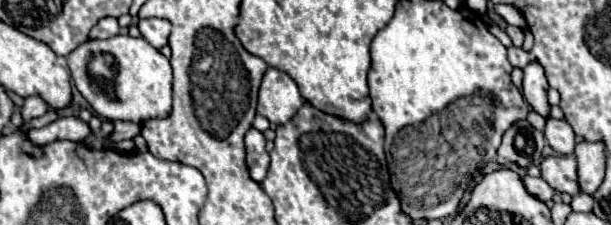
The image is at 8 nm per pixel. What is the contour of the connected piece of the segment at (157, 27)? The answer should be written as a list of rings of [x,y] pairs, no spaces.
[[[152,17],[152,19],[140,19],[138,29],[150,45],[154,45],[156,49],[162,49],[164,45],[168,45],[168,35],[170,35],[172,25],[168,23],[168,19]]]

